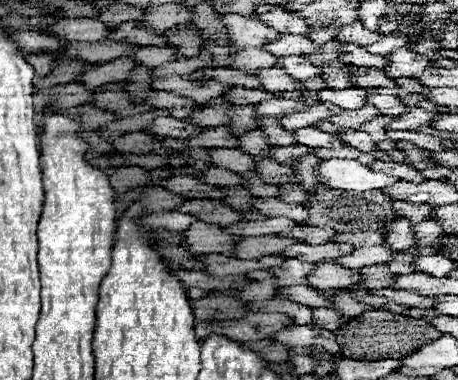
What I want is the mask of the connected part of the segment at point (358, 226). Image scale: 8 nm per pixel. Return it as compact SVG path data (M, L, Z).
M318 190L310 202L310 218L308 222L302 224L312 224L312 226L328 226L334 228L336 232L364 232L364 230L382 230L390 222L394 222L398 216L392 208L392 200L382 192L346 192L346 190Z

